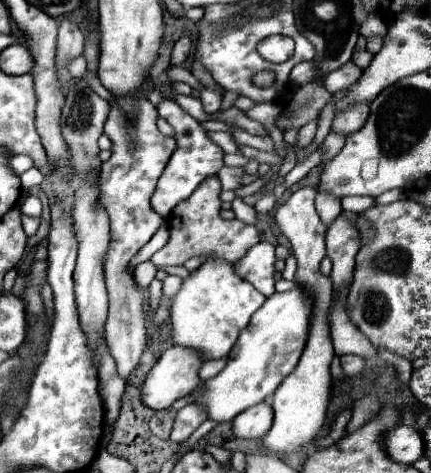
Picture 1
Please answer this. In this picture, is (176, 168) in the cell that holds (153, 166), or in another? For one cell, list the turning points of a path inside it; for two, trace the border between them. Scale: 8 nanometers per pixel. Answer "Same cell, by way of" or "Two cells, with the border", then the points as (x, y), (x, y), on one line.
Two cells, with the border (166, 218), (153, 209), (151, 197), (155, 192), (159, 177), (163, 174), (169, 159), (171, 159), (171, 155), (173, 155), (177, 148), (174, 137)

